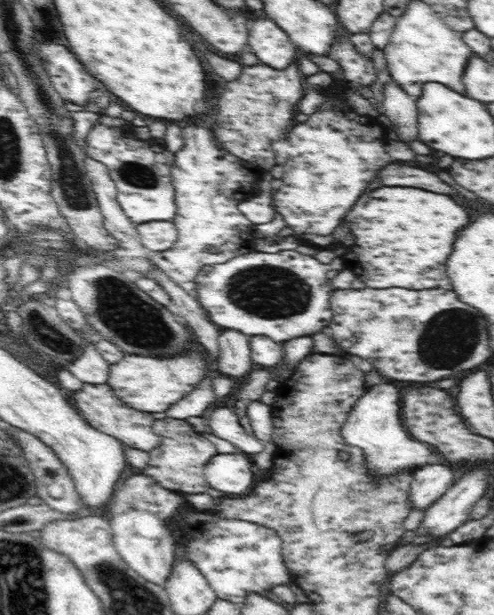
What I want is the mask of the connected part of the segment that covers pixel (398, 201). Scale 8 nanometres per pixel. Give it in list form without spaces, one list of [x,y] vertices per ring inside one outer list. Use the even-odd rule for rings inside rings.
[[[381,187],[381,189],[375,189],[367,195],[363,195],[353,207],[351,207],[351,213],[347,213],[347,223],[349,223],[349,229],[351,233],[355,235],[355,243],[350,247],[350,253],[344,254],[341,258],[345,261],[345,268],[350,269],[355,273],[355,276],[361,278],[365,285],[371,289],[387,289],[387,288],[405,288],[405,289],[431,289],[431,288],[443,288],[451,290],[452,284],[445,271],[445,261],[447,257],[451,255],[453,251],[453,241],[457,239],[459,235],[459,229],[463,229],[465,225],[469,225],[469,215],[467,211],[457,205],[451,197],[447,195],[441,195],[441,193],[431,193],[431,191],[423,191],[423,189],[417,189],[417,187]]]

